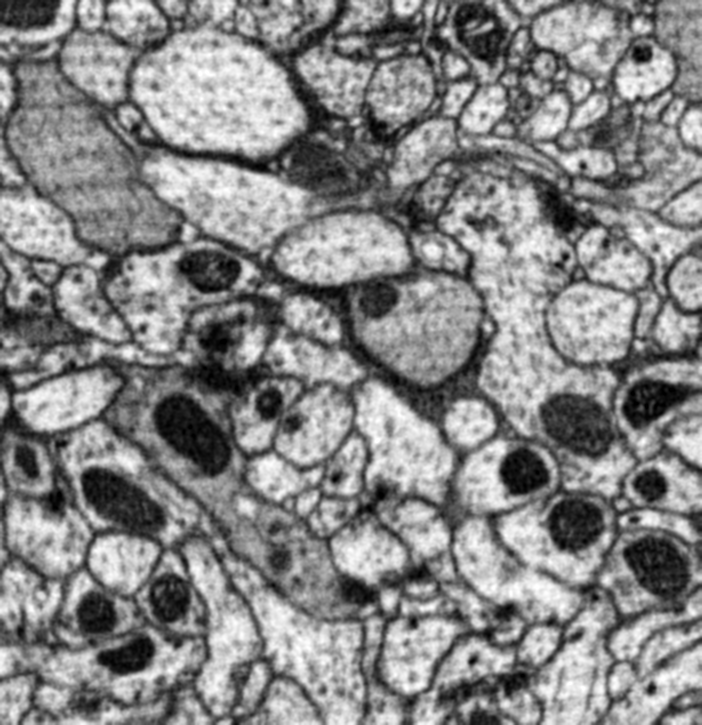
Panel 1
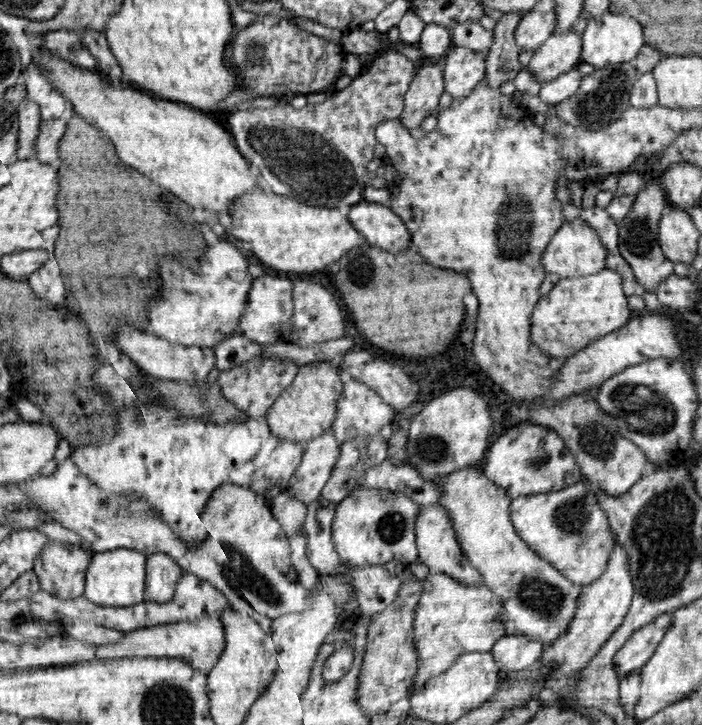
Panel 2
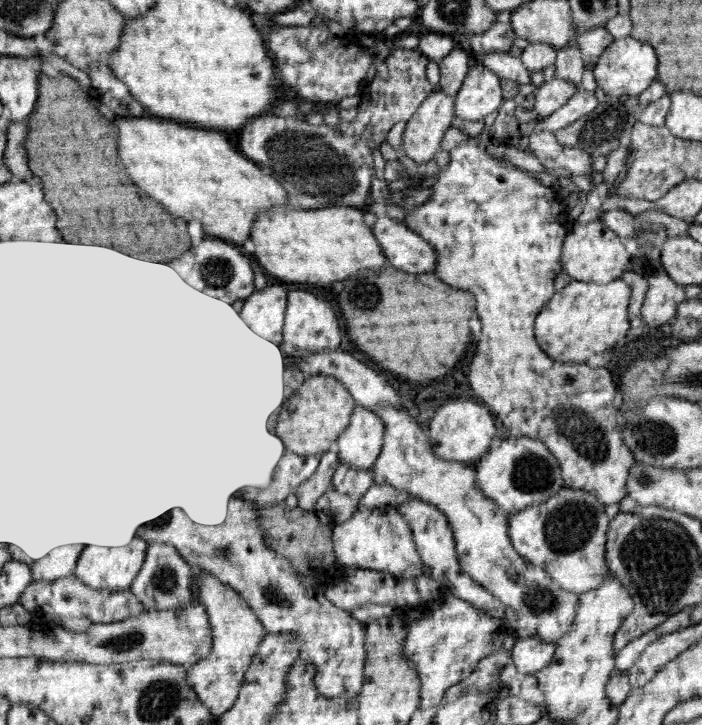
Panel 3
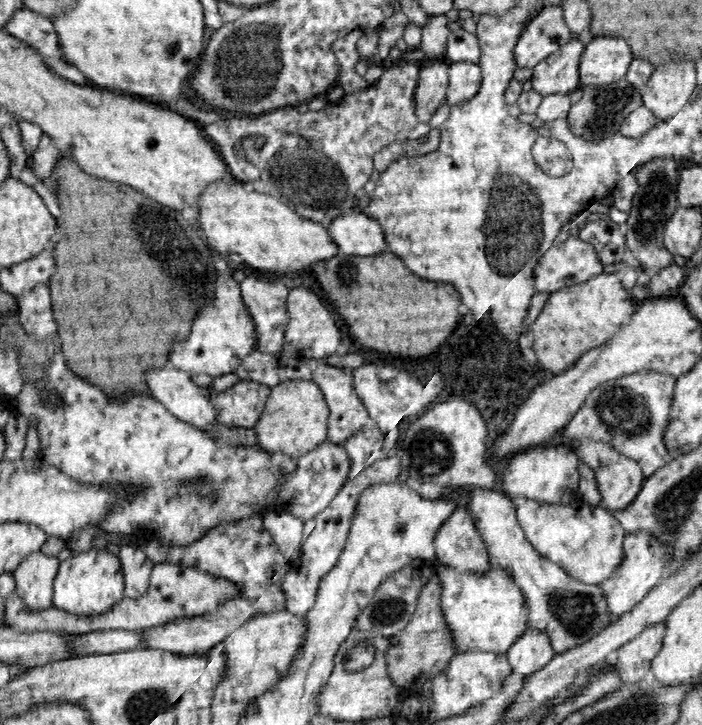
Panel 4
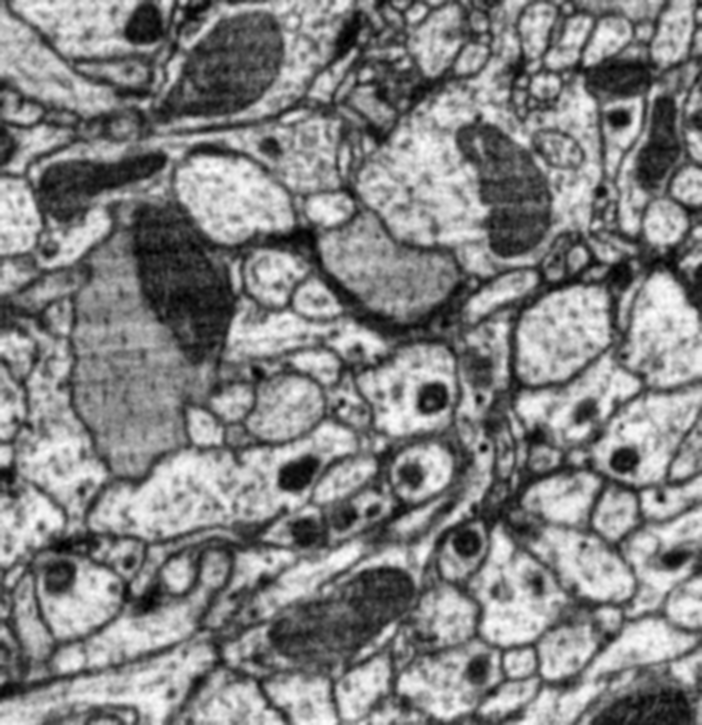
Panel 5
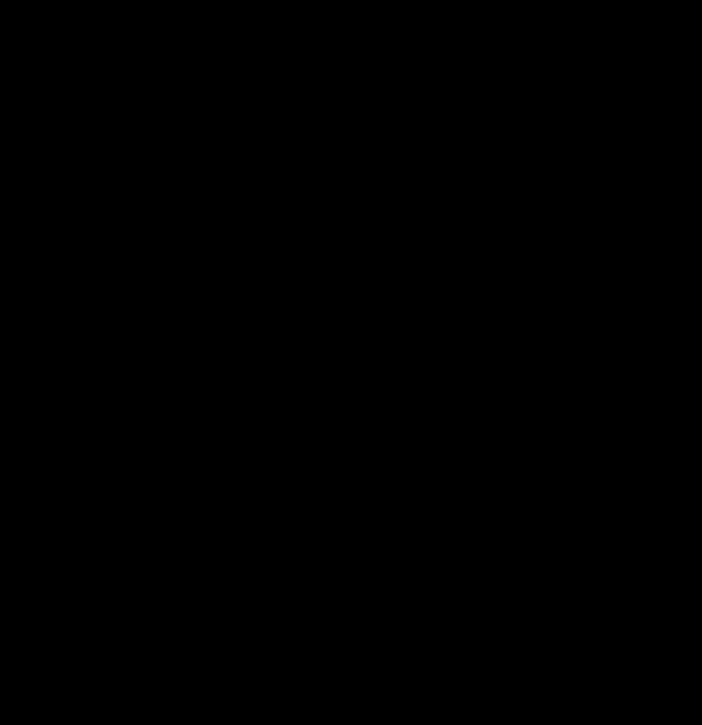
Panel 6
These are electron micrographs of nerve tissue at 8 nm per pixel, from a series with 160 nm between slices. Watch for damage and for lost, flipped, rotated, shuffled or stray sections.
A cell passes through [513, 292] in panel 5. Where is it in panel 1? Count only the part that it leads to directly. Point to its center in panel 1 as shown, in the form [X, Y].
[607, 262]

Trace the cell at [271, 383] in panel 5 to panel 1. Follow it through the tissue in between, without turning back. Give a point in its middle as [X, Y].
[318, 423]

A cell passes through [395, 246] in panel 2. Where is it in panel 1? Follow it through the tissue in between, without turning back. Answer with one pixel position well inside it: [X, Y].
[434, 249]

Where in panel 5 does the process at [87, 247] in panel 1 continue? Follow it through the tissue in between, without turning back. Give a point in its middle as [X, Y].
[0, 217]

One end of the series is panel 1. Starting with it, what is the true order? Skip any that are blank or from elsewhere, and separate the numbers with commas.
1, 3, 2, 4, 5

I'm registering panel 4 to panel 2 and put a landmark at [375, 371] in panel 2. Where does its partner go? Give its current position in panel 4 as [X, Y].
[367, 388]

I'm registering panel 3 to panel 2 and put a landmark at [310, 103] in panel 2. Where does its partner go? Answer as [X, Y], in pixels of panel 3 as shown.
[320, 106]

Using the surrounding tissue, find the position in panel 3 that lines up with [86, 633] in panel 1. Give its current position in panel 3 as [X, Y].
[81, 618]

